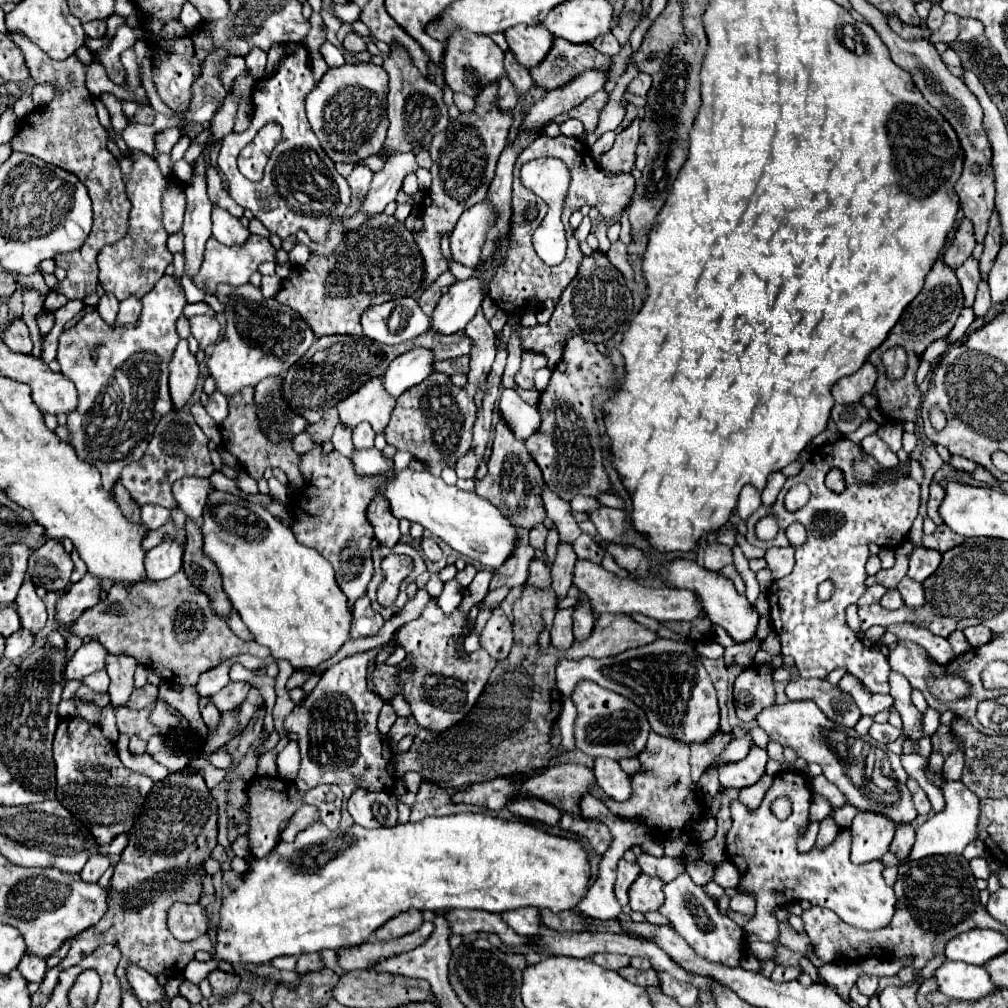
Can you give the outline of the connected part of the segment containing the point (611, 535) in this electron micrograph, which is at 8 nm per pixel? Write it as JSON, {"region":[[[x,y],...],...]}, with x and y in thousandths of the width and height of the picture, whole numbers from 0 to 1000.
{"region":[[[595,502],[593,506],[583,508],[583,512],[585,512],[585,516],[589,518],[595,536],[609,538],[609,536],[613,536],[613,534],[619,530],[619,526],[621,526],[621,510],[619,510],[617,506],[609,506],[609,504]]]}

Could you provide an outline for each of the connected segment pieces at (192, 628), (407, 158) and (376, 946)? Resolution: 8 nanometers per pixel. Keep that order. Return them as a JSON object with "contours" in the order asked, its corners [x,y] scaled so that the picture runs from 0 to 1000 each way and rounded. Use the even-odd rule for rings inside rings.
{"contours":[[[[183,565],[159,577],[145,575],[129,583],[113,579],[103,595],[99,595],[95,601],[83,607],[79,615],[75,615],[71,627],[79,633],[97,631],[97,637],[109,649],[133,651],[139,659],[157,667],[161,675],[173,675],[173,667],[177,667],[173,665],[177,663],[173,655],[175,657],[179,655],[181,681],[194,679],[200,667],[216,661],[220,655],[226,655],[234,649],[250,649],[260,655],[268,653],[266,643],[254,639],[252,635],[250,637],[238,635],[234,629],[230,629],[230,625],[226,625],[222,613],[210,605],[206,589],[194,585],[194,581],[188,579]],[[188,649],[192,653],[181,653]],[[183,673],[187,677],[183,677]]],[[[409,151],[389,153],[385,163],[377,171],[371,173],[367,188],[357,204],[357,210],[365,214],[381,210],[381,206],[393,196],[403,173],[413,171],[413,169],[415,169],[415,163]]],[[[421,915],[413,925],[397,929],[397,931],[391,931],[391,933],[361,935],[357,938],[335,942],[335,958],[339,962],[343,962],[343,964],[369,960],[381,950],[387,950],[391,946],[407,944],[409,940],[417,938],[427,927],[429,927],[429,915]]]]}

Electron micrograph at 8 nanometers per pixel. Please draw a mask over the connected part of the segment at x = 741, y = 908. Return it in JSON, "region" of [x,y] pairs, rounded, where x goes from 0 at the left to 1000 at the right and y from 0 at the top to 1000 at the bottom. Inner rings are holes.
{"region":[[[730,887],[730,889],[724,891],[724,903],[746,909],[746,907],[750,905],[750,897],[748,897],[746,891],[742,891],[740,887]]]}

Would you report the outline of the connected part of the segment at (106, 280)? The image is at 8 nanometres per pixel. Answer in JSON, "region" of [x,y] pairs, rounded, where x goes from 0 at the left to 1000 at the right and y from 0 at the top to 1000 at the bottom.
{"region":[[[133,149],[127,153],[127,157],[131,159],[131,171],[125,179],[125,192],[131,200],[127,230],[121,238],[103,244],[95,254],[99,266],[99,284],[117,298],[125,298],[129,294],[141,296],[161,276],[165,264],[171,260],[171,250],[165,246],[167,232],[163,232],[163,224],[159,220],[159,196],[167,185],[167,179],[161,175],[149,153]]]}

